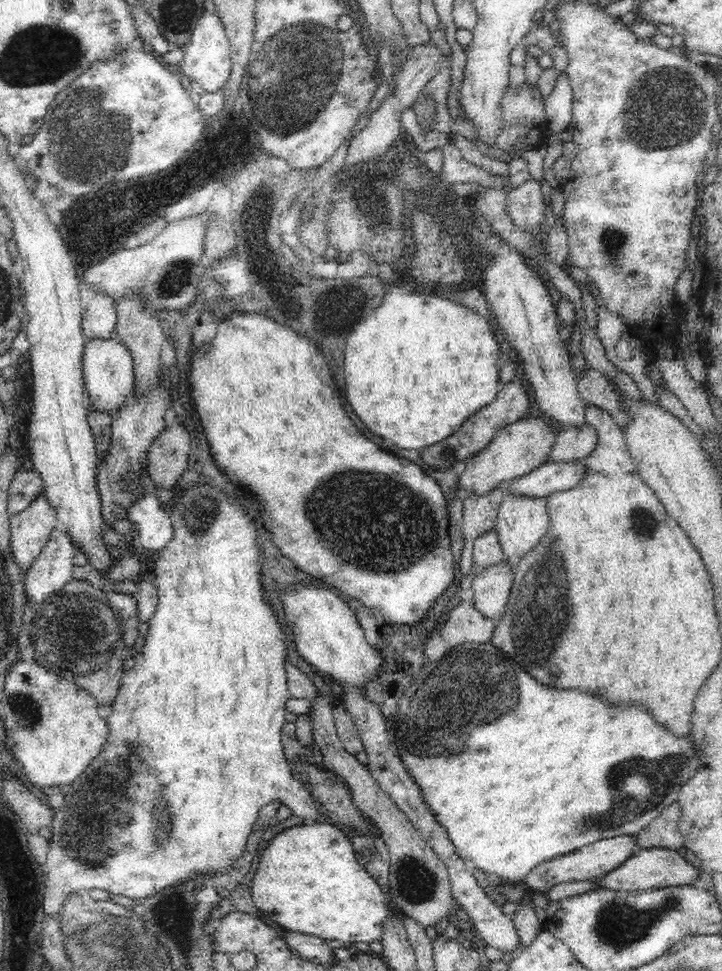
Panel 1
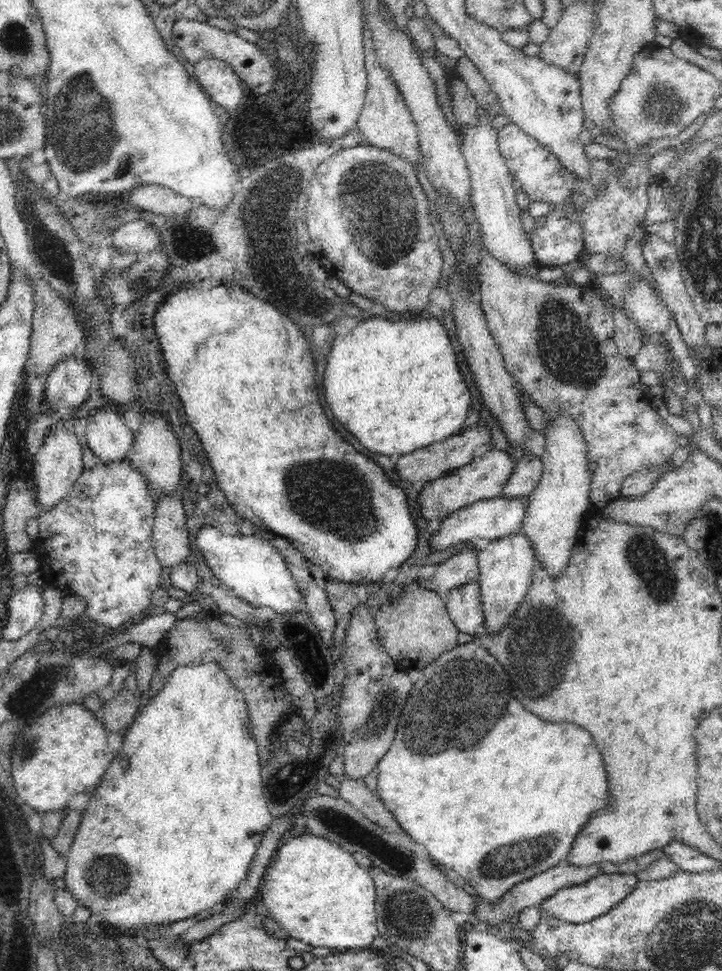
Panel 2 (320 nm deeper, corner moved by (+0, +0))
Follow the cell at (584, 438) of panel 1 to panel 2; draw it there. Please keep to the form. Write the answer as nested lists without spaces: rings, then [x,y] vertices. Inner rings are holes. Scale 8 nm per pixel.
[[[528,452],[521,457],[521,460],[513,468],[502,495],[505,498],[518,498],[519,495],[527,497],[540,482],[543,471],[542,459],[540,456]]]

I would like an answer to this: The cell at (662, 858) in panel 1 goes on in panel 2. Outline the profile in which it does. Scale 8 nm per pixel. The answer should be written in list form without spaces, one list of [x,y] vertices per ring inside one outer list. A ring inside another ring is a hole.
[[[598,874],[582,885],[568,886],[539,904],[541,916],[561,918],[564,922],[585,923],[606,914],[621,903],[638,886],[634,874]]]

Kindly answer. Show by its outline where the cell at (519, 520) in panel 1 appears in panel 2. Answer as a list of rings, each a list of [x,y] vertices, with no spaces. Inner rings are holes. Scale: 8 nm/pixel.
[[[523,527],[514,534],[503,535],[492,539],[484,550],[478,552],[479,579],[481,600],[484,605],[484,630],[486,635],[502,631],[514,617],[518,607],[531,585],[531,574],[535,566],[533,543],[526,538]]]

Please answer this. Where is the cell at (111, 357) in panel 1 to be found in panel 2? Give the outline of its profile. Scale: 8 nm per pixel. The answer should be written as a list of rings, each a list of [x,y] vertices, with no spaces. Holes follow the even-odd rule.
[[[94,410],[88,416],[87,445],[100,462],[119,462],[127,458],[134,435],[126,428],[118,410]]]

